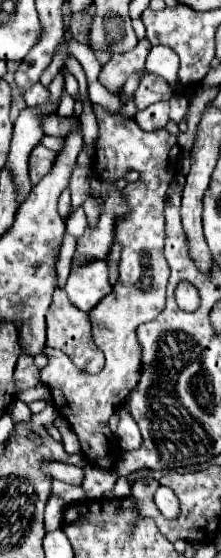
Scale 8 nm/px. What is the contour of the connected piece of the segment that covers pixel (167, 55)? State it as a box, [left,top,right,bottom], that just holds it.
[146,45,194,103]

